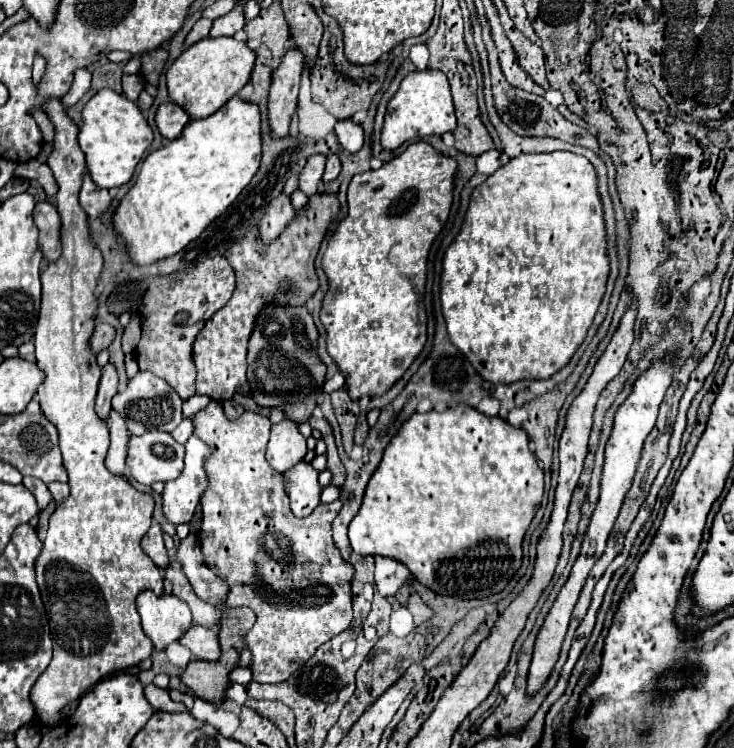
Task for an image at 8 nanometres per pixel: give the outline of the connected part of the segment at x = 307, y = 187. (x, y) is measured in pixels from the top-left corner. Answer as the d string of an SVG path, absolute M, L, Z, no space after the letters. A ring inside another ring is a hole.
M310 156L306 160L306 166L300 170L298 174L298 190L302 190L306 196L312 196L314 192L318 192L318 182L322 180L324 174L324 164L326 164L326 156Z

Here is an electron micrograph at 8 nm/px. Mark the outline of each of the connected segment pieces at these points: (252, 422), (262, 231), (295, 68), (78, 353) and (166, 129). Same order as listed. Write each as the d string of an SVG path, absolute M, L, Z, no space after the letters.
M212 400L206 408L196 412L192 418L194 436L198 436L212 454L206 458L208 486L202 494L202 528L200 546L206 558L206 566L226 580L230 592L226 606L248 606L256 614L256 624L246 632L244 644L252 652L252 680L276 684L284 682L296 672L324 642L344 632L352 622L352 592L350 580L354 568L346 564L332 540L332 520L342 508L342 502L318 504L306 518L296 518L290 510L288 494L284 490L284 476L270 468L266 462L266 444L270 434L268 416L244 412L236 420L224 416L222 404Z
M280 194L276 196L266 212L262 214L262 220L258 222L258 240L260 242L272 242L280 236L280 232L286 228L286 224L294 218L296 210L290 204L290 198Z
M288 50L280 66L272 76L270 96L268 96L268 126L272 138L286 138L290 118L296 112L298 88L302 76L304 56L296 50Z
M50 100L44 104L44 112L48 112L50 120L56 126L56 138L52 152L48 156L48 166L54 172L54 178L60 186L56 194L56 208L60 214L60 242L62 242L62 254L56 262L48 264L42 272L42 308L36 324L36 364L44 372L44 382L38 386L36 398L40 402L42 412L46 418L58 428L60 432L60 450L64 458L64 468L68 470L68 486L70 496L58 504L54 514L50 516L48 536L44 540L42 552L38 554L36 566L36 582L42 592L42 602L48 612L50 620L50 632L54 640L54 658L50 666L42 672L42 676L36 680L30 698L36 708L36 716L40 722L48 726L58 726L60 722L60 710L78 700L88 688L92 688L102 678L116 674L120 670L126 670L130 666L136 666L138 662L150 658L152 644L150 638L142 632L140 616L136 612L136 596L142 590L152 590L156 594L164 592L164 576L158 566L152 564L152 560L144 554L140 540L148 532L152 522L152 510L154 500L138 492L134 486L130 486L128 480L114 476L106 470L104 458L108 452L110 436L108 426L102 422L94 412L94 400L96 390L100 382L100 368L96 364L96 356L90 350L90 336L94 330L92 314L98 306L98 300L94 296L96 282L100 278L102 270L102 254L92 244L88 234L88 220L82 212L82 206L78 204L78 192L82 186L82 174L86 168L84 154L78 146L78 126L66 116L66 108L60 100Z
M174 102L160 104L156 110L156 126L158 126L162 138L166 138L166 140L178 138L182 134L184 126L188 124L188 120L190 120L190 116L186 114L186 110Z

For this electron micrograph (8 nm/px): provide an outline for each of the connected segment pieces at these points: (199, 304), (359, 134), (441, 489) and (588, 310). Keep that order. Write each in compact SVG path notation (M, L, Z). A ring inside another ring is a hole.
M224 256L208 258L194 268L178 270L168 276L156 276L150 280L140 306L142 338L136 348L136 360L140 370L154 372L166 380L182 400L190 398L196 380L196 366L192 362L192 344L206 320L220 310L234 292L234 270Z
M342 120L336 124L334 128L334 134L342 146L342 150L354 154L362 148L364 144L364 132L362 132L362 126L360 124L354 124L352 120Z
M464 404L446 408L444 412L430 410L426 414L414 414L414 416L410 416L410 420L404 420L402 426L398 428L398 434L394 434L394 438L390 438L388 446L384 448L382 462L378 464L376 472L372 474L372 478L366 486L362 506L348 526L348 538L350 538L352 550L356 554L360 554L360 556L370 556L370 554L372 556L374 554L390 556L390 558L402 562L420 584L428 586L430 590L434 590L438 594L456 596L456 598L486 598L490 594L500 592L510 582L510 576L520 568L522 538L524 538L536 510L540 508L542 492L544 492L542 470L538 466L538 460L532 456L532 452L528 448L528 436L526 436L526 432L522 432L522 428L512 428L500 416L486 416L486 414L478 412L476 408L470 408Z
M550 152L550 154L522 154L510 158L508 164L498 168L492 176L488 176L480 186L476 186L470 194L468 212L464 224L454 238L454 242L446 248L442 258L442 274L440 274L440 302L442 314L448 326L448 336L456 348L460 348L478 374L494 384L512 384L518 380L532 380L532 378L550 378L562 366L568 364L576 348L584 342L586 332L596 316L600 300L606 292L608 280L608 256L606 256L606 232L604 232L604 218L602 218L602 204L596 192L596 172L594 166L574 152Z

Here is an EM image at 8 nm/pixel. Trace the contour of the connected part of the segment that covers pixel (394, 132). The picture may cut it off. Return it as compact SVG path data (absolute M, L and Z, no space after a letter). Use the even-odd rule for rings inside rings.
M424 70L424 72L410 72L398 92L390 98L386 116L384 116L384 126L382 126L382 138L380 144L386 150L396 150L408 140L416 140L418 136L442 136L446 132L452 132L456 128L456 114L452 106L452 94L448 86L448 78L444 72L438 70Z

